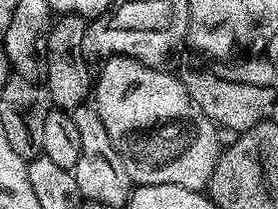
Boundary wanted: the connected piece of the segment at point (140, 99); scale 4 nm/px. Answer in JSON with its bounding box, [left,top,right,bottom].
[92,56,220,191]

